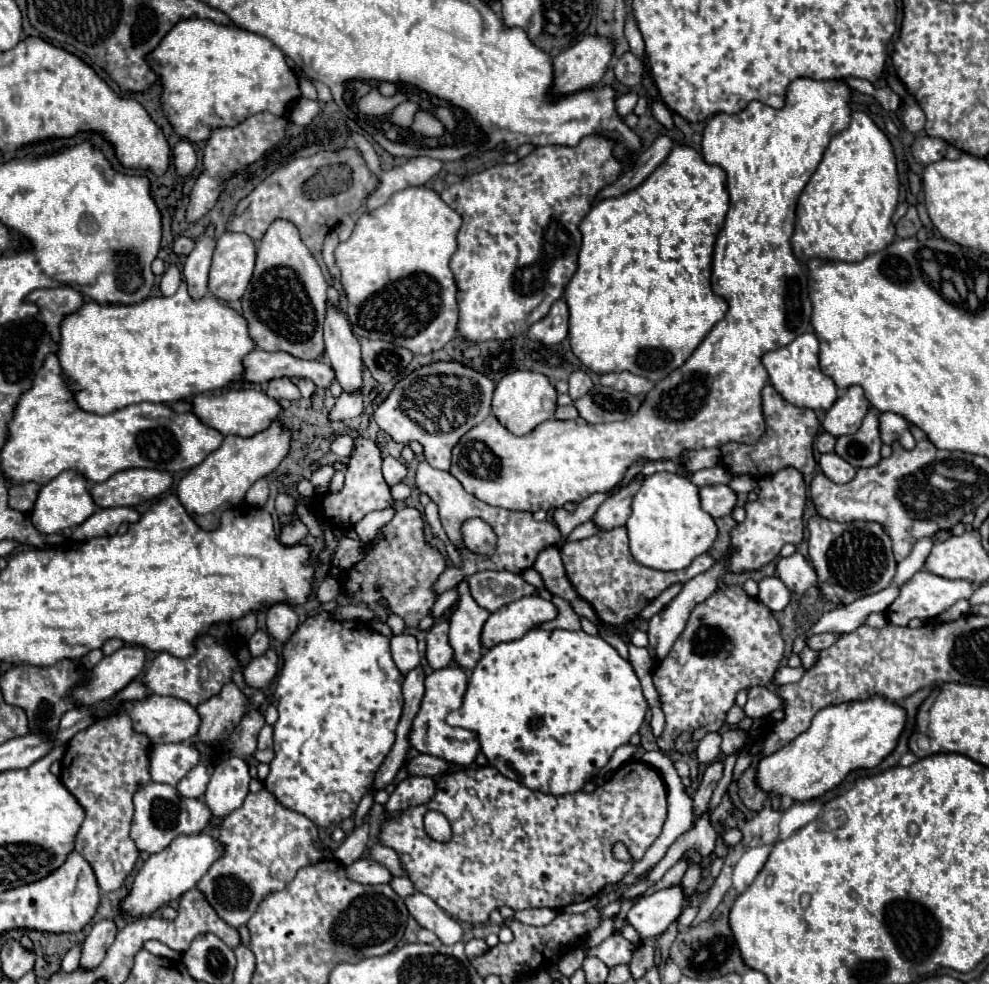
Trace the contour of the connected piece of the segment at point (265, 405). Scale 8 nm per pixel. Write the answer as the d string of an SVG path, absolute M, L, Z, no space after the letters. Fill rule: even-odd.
M217 389L203 395L193 397L193 413L209 427L217 429L223 435L239 435L239 437L253 437L255 433L265 431L271 423L283 421L285 411L283 407L255 389Z

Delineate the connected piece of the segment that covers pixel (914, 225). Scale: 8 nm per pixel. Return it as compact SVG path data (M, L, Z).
M911 205L907 209L907 213L899 219L897 223L897 237L913 237L919 229L921 229L921 221L919 221L919 215L917 215L917 209Z

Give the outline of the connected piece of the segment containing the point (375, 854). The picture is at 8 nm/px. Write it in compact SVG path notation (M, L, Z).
M375 845L375 847L371 849L371 859L379 861L381 865L385 865L395 877L407 875L407 871L403 869L403 865L401 865L401 861L399 861L399 855L397 855L393 849L385 847L385 845Z

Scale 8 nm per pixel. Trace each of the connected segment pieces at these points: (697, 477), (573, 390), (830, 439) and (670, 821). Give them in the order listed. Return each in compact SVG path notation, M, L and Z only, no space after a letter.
M717 465L717 467L711 467L711 469L701 469L701 471L695 471L691 475L691 483L697 485L697 487L703 487L703 485L713 485L713 483L723 483L727 485L731 481L731 473L727 473L727 469L723 465Z
M573 371L571 373L571 377L569 377L569 395L571 395L571 399L583 397L591 387L593 387L591 377L585 371Z
M821 433L817 439L817 449L819 453L831 453L835 447L835 437L829 433Z
M647 751L647 753L643 755L641 761L647 763L647 765L651 765L651 767L655 767L655 769L661 773L661 777L663 777L663 781L665 781L665 785L667 785L667 795L669 795L669 813L667 813L667 819L665 819L663 831L661 831L661 835L657 837L655 845L651 845L651 849L647 849L647 853L645 853L645 857L643 857L641 861L633 863L633 869L623 877L623 881L619 881L619 887L629 887L629 885L633 885L641 875L645 875L649 869L653 869L653 867L663 859L663 855L667 853L667 849L671 847L671 843L673 843L679 835L683 835L685 831L689 831L691 825L693 825L693 803L691 803L691 797L687 795L685 785L681 783L681 777L677 775L673 763L665 757L665 753L661 753L661 751Z

